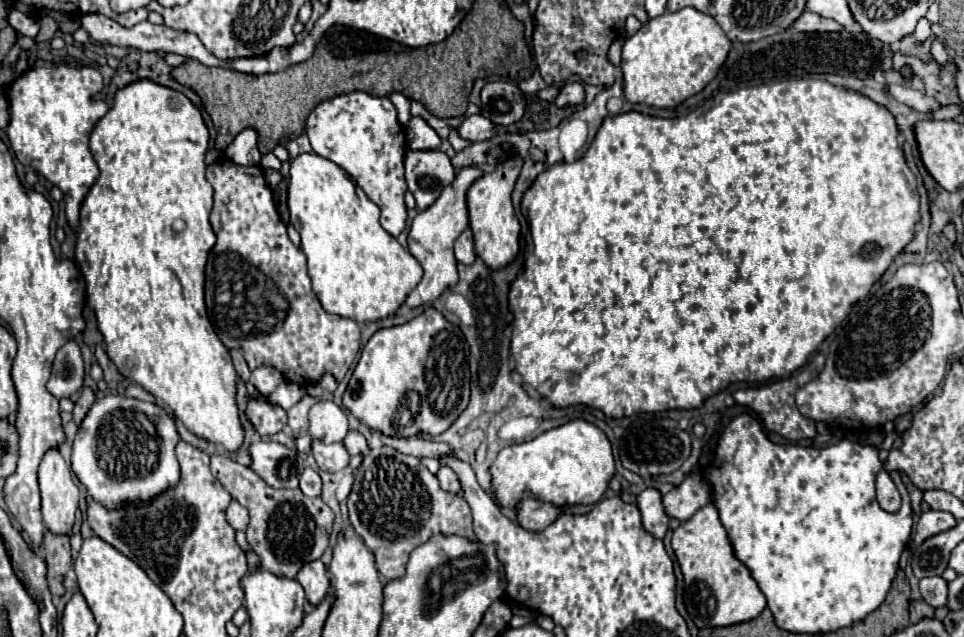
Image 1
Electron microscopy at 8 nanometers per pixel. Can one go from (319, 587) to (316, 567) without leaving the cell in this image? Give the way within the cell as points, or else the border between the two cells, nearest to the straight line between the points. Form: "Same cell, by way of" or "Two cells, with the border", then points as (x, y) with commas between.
Same cell, by way of (324, 584)

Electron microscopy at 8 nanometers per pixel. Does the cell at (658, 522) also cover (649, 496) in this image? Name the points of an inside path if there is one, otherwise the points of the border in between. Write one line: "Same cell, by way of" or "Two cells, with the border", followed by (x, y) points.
Same cell, by way of (657, 505)

